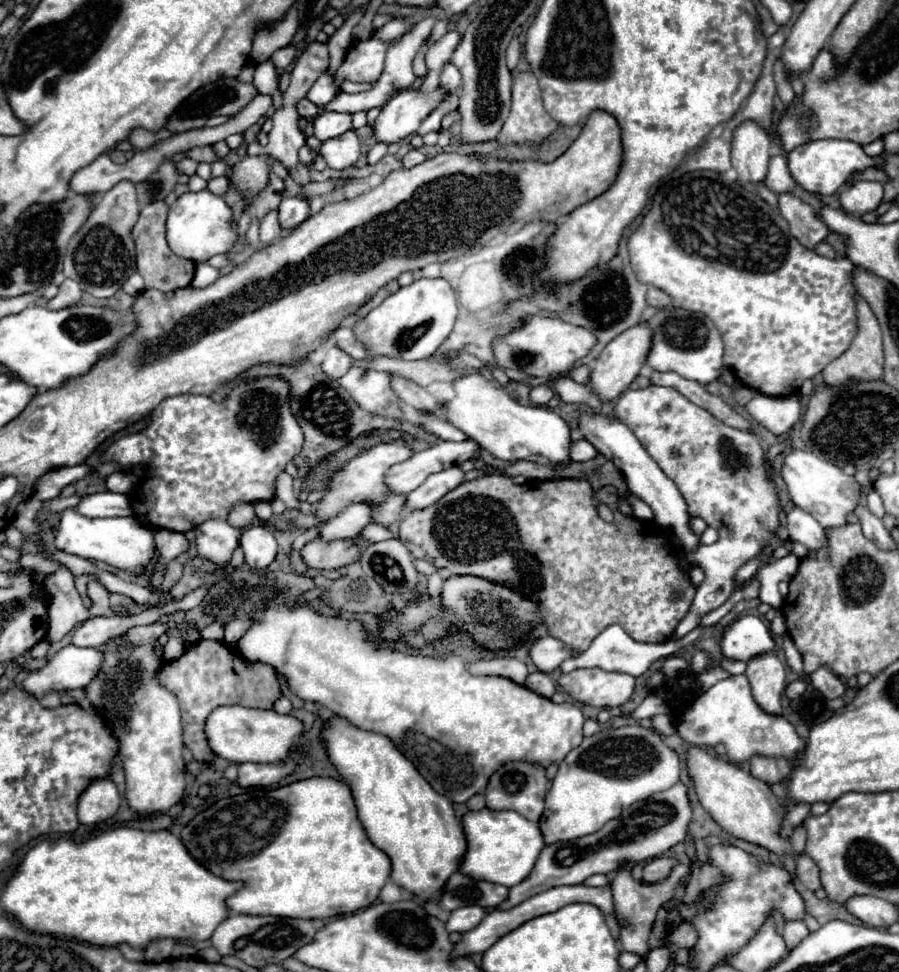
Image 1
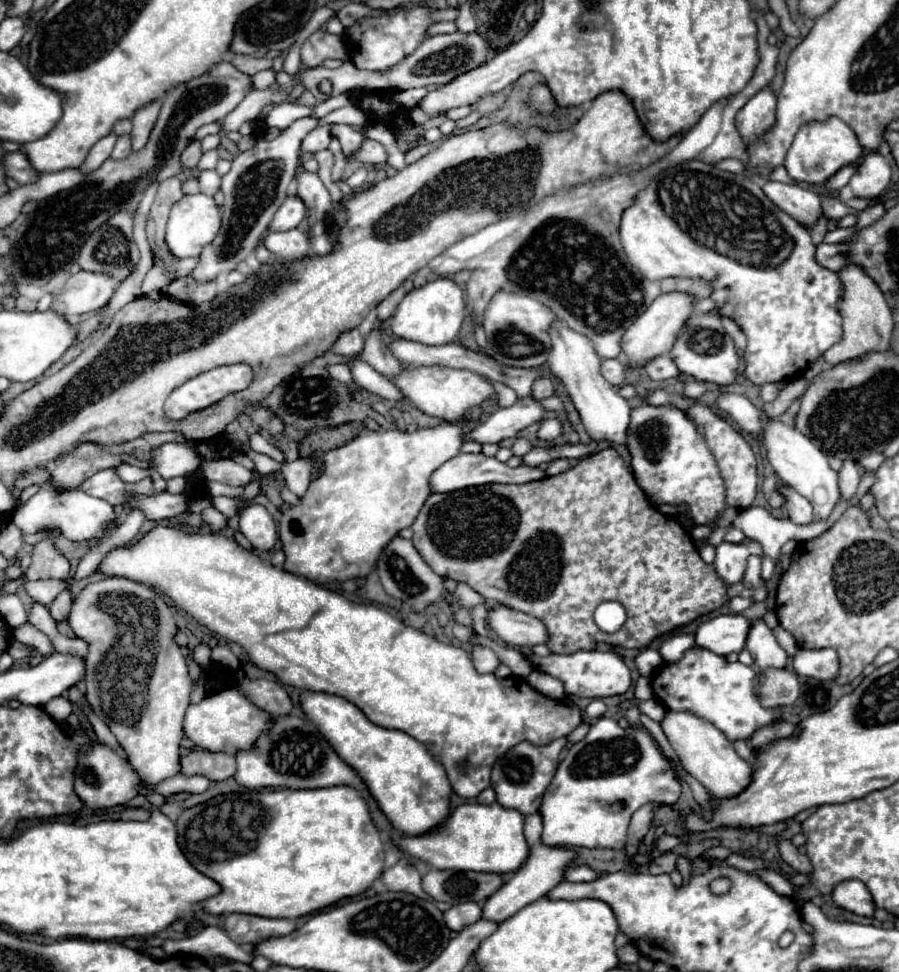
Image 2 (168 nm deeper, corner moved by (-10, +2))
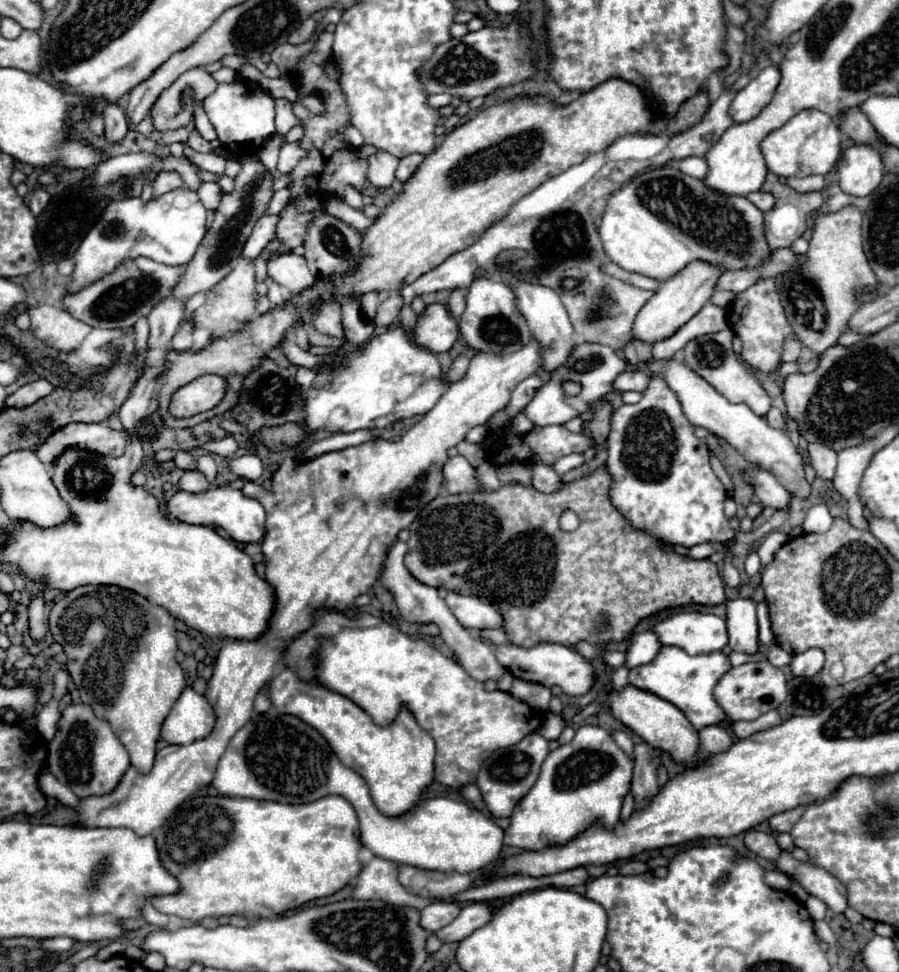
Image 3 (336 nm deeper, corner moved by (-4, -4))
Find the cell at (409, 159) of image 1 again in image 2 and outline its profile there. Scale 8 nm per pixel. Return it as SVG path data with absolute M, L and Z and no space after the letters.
M417 144L417 146L413 146L413 148L405 154L405 162L407 162L407 164L413 164L413 162L417 162L419 158L423 158L425 154L429 154L431 150L433 150L431 144Z

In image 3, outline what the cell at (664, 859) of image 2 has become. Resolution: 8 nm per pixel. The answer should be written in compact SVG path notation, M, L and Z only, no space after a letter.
M627 860L627 862L623 862L619 866L619 874L623 874L623 876L627 876L627 874L643 874L647 870L649 870L647 864L639 862L639 860Z

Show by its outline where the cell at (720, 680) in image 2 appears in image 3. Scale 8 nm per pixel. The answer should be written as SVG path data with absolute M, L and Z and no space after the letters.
M661 646L657 656L649 664L629 670L629 682L641 690L649 690L661 696L663 700L671 702L687 716L687 720L695 728L703 728L703 726L725 722L725 712L721 712L721 706L713 700L713 684L717 684L721 672L727 672L729 668L731 662L721 650L711 654L691 656L683 648Z

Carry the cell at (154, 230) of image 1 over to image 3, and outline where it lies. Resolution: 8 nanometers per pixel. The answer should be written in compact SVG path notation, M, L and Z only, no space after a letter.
M159 172L157 174L157 178L155 178L155 182L153 182L153 196L161 196L161 194L165 194L165 192L169 192L169 190L173 190L173 188L179 188L179 186L183 186L183 180L181 180L181 176L177 174L177 172Z

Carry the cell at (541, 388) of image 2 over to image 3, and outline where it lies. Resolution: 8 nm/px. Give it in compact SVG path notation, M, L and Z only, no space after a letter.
M533 374L533 376L529 376L529 378L525 378L523 382L519 382L517 384L517 388L513 390L513 394L511 394L511 402L507 404L507 414L513 418L515 414L519 414L531 400L533 400L533 396L535 396L535 392L537 392L537 388L541 388L541 384L543 384L543 380L537 376L537 374Z

